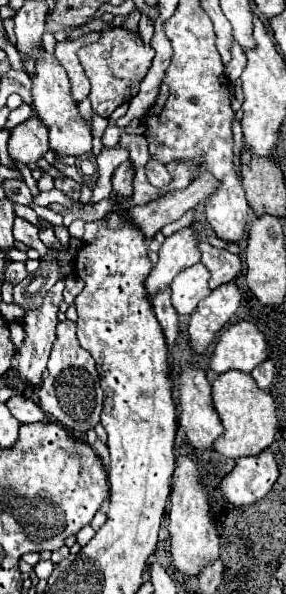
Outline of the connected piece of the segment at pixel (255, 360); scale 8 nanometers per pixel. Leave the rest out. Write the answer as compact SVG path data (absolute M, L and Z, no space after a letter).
M239 321L221 333L211 357L211 369L215 373L231 369L251 373L267 357L269 345L265 335L253 323Z

